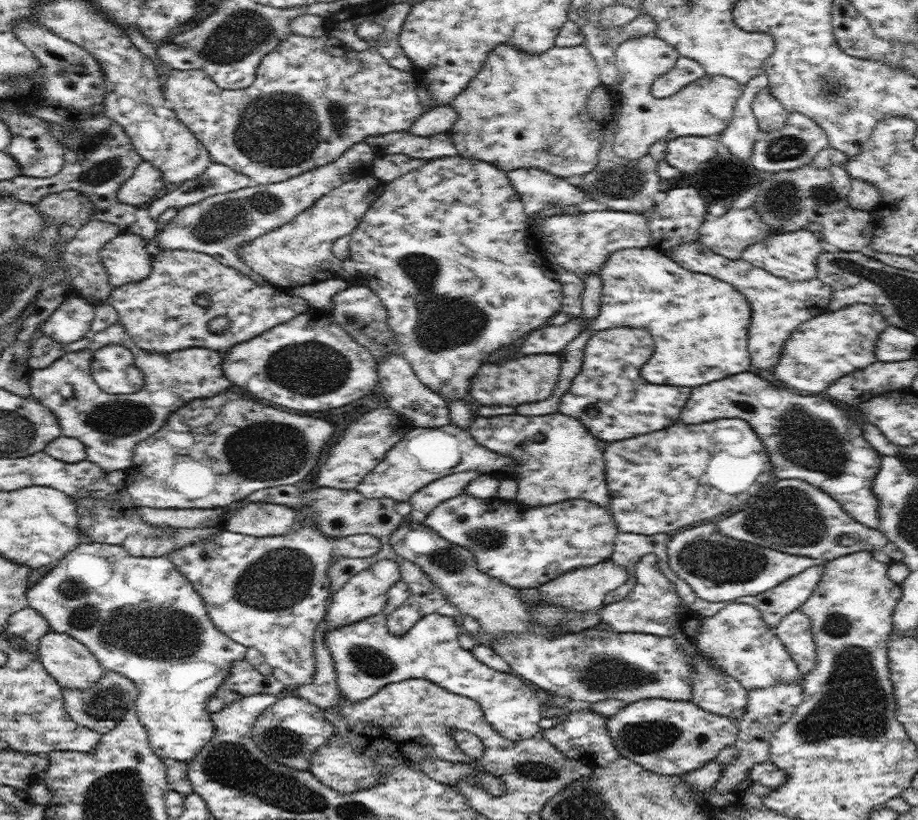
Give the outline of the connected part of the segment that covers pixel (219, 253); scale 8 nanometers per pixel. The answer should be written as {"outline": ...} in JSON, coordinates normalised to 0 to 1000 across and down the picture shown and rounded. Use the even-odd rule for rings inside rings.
{"outline":[[[398,171],[383,177],[373,190],[362,198],[346,204],[330,213],[304,223],[281,226],[275,223],[268,229],[236,237],[214,249],[195,254],[192,263],[182,271],[173,283],[172,298],[175,305],[207,305],[233,312],[242,322],[256,327],[273,337],[279,346],[291,344],[284,334],[278,333],[265,321],[260,311],[260,301],[267,295],[279,293],[290,283],[305,278],[316,268],[320,268],[328,259],[338,254],[344,244],[357,234],[369,229],[383,220],[405,213],[406,198],[412,188],[406,178]]]}

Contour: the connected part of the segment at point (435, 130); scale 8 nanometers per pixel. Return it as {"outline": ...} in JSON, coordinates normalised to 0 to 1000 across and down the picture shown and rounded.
{"outline":[[[488,128],[466,132],[450,149],[444,160],[462,167],[486,162],[492,156],[498,143],[498,138]]]}

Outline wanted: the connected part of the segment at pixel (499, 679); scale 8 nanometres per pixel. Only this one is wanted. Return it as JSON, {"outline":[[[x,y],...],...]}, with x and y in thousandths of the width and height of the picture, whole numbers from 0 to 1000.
{"outline":[[[434,707],[423,721],[423,734],[414,749],[371,763],[370,766],[356,767],[354,772],[355,790],[362,800],[363,811],[367,822],[367,830],[373,849],[385,857],[407,849],[412,841],[425,832],[436,832],[444,828],[464,828],[479,835],[498,848],[510,850],[523,859],[527,876],[550,901],[557,904],[573,902],[587,898],[590,889],[586,884],[590,876],[589,866],[593,859],[584,850],[583,838],[558,820],[542,820],[520,805],[513,794],[503,791],[499,774],[503,771],[503,762],[496,752],[484,751],[477,748],[461,751],[444,771],[431,776],[424,771],[422,754],[447,727],[446,716],[438,707]]]}

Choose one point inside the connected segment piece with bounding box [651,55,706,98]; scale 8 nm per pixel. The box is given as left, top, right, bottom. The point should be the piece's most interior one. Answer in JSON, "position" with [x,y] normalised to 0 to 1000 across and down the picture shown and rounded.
{"position":[747,85]}

